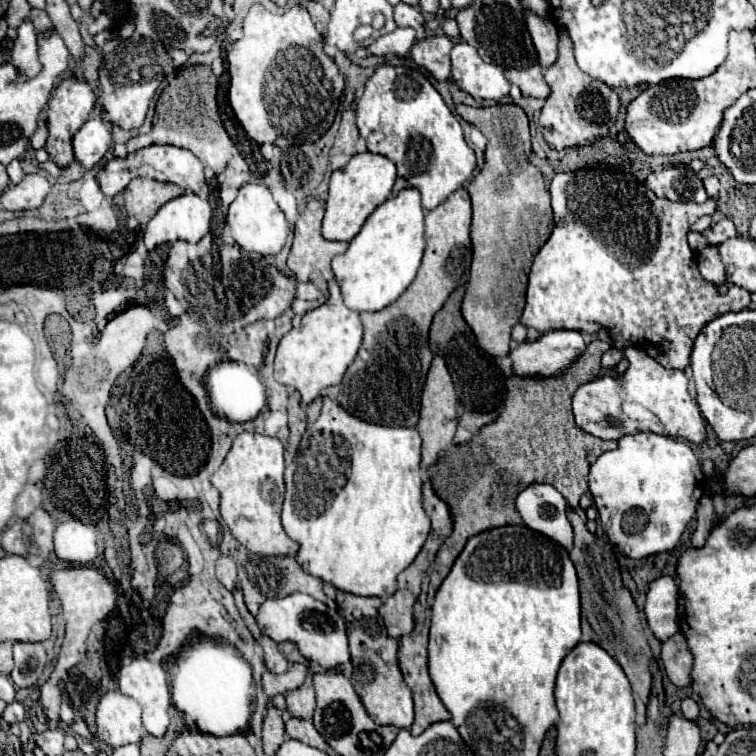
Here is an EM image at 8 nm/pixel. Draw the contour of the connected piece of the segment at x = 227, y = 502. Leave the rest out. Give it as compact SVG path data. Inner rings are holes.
M240 433L228 451L211 484L220 496L220 514L230 533L252 553L260 555L296 555L298 543L292 541L280 525L280 507L284 501L284 447L280 439L260 433Z

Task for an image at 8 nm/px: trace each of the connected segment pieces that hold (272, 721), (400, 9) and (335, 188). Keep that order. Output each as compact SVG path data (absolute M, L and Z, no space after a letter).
M268 707L268 713L266 713L264 725L262 725L264 755L276 755L278 747L284 741L286 741L286 735L284 735L284 721L280 717L280 711L276 707Z
M400 1L394 7L394 21L398 27L416 27L416 37L424 39L424 17L416 7Z
M370 151L354 155L348 165L334 171L330 177L330 191L326 199L326 213L322 219L322 235L330 241L352 241L368 215L390 197L392 185L396 181L396 165L384 157Z

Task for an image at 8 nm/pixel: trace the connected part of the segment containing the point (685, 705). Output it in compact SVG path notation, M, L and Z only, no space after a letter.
M692 697L682 699L682 715L684 715L686 719L696 719L698 713L700 713L700 705L698 705L696 699L692 699Z

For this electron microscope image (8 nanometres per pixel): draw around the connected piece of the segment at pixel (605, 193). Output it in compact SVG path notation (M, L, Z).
M578 169L578 171L572 171L572 173L558 173L558 175L552 179L552 183L550 183L550 195L552 195L552 209L554 209L554 231L552 231L550 239L544 243L544 247L538 251L538 255L534 257L534 265L532 265L532 271L530 271L530 277L528 277L528 297L526 297L526 307L524 307L524 313L522 313L522 317L520 317L520 323L522 323L522 325L532 327L532 329L536 329L536 331L540 331L540 333L554 331L554 329L574 329L574 331L588 331L588 333L596 333L600 327L606 327L606 329L610 329L610 331L612 331L612 339L614 339L614 345L616 345L616 347L626 347L626 345L646 347L646 353L648 353L648 355L652 355L652 359L656 359L660 365L670 367L670 369L686 369L686 367L690 365L692 345L694 345L694 341L696 341L696 337L698 337L700 329L702 329L708 321L712 321L712 319L716 319L716 317L720 317L720 315L724 315L724 313L728 313L728 311L742 311L742 309L746 309L746 307L748 307L748 303L750 303L750 295L748 295L748 291L746 291L746 289L732 285L732 289L730 289L726 295L718 295L716 285L712 285L712 283L708 283L708 281L704 281L704 279L702 279L702 275L700 275L700 271L698 271L698 265L696 265L696 277L694 277L694 269L692 269L692 265L694 265L694 253L692 253L692 249L688 247L686 237L688 237L688 233L690 233L692 223L696 223L702 215L712 215L712 213L716 211L716 201L714 201L714 199L708 199L708 201L706 201L706 203L702 203L702 205L698 205L698 203L674 203L674 201L668 201L668 199L658 199L658 197L656 197L656 195L654 195L654 193L652 193L646 185L638 183L632 175L624 175L624 173L610 173L610 171L602 171L602 169Z

